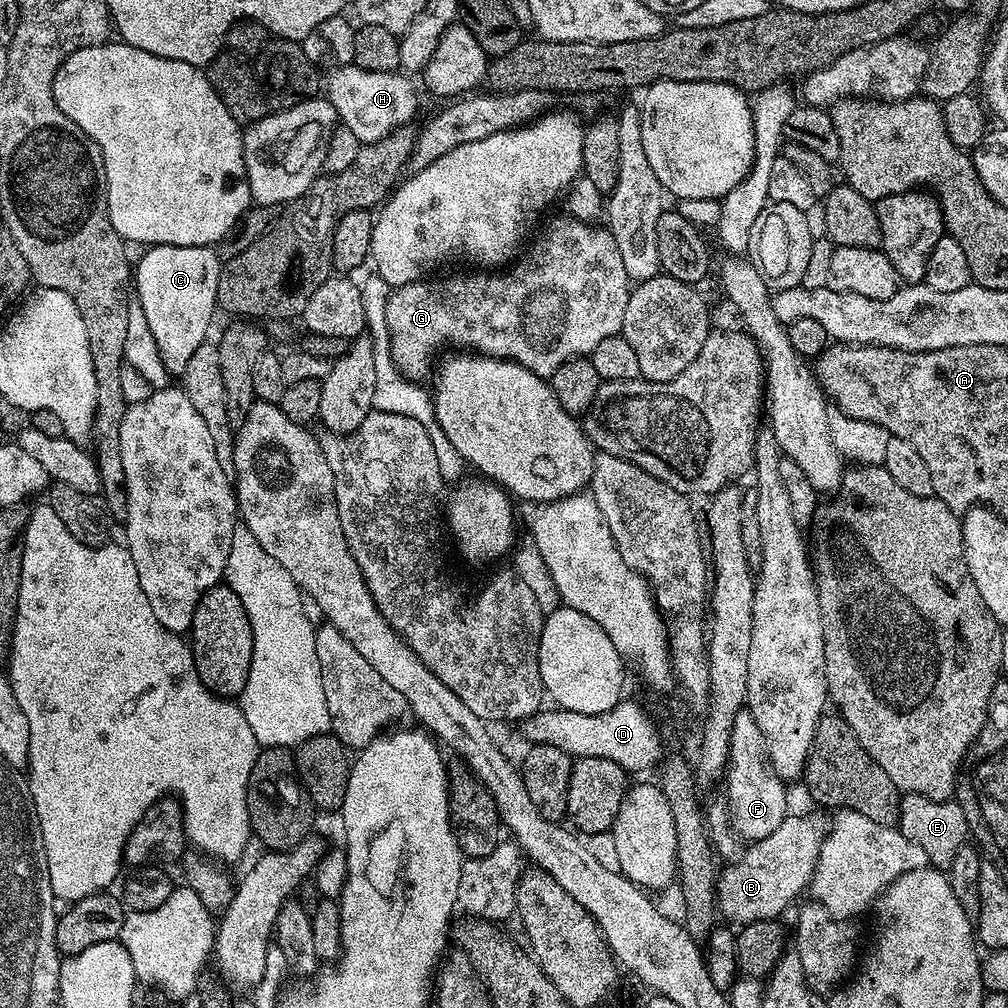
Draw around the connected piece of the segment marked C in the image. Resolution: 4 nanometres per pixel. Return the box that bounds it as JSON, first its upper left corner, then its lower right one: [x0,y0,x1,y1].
[133,244,222,360]

